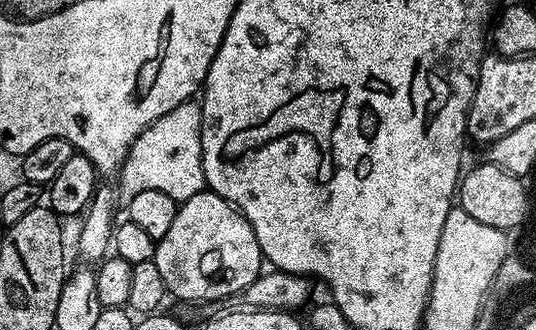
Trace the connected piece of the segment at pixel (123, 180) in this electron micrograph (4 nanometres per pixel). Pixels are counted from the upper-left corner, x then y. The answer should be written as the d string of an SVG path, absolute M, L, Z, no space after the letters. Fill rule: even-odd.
M188 102L169 110L165 118L157 118L135 140L123 166L117 173L117 188L124 197L141 194L141 190L165 190L169 198L182 202L204 191L203 179L203 110L198 103ZM123 191L123 192L122 192Z

